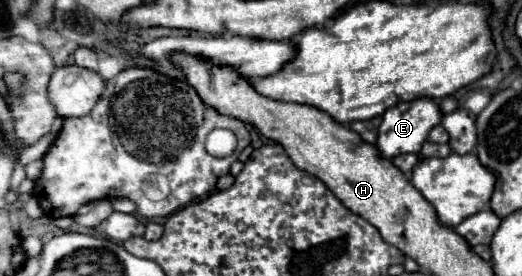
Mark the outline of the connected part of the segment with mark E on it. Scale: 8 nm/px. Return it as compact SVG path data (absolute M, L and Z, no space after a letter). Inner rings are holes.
M416 98L414 102L400 102L398 106L392 106L390 110L386 110L386 114L382 116L376 146L378 146L378 150L382 150L382 154L386 154L386 158L394 158L404 152L418 154L422 148L422 142L428 140L430 130L434 126L438 126L440 122L442 122L442 110L436 100Z

